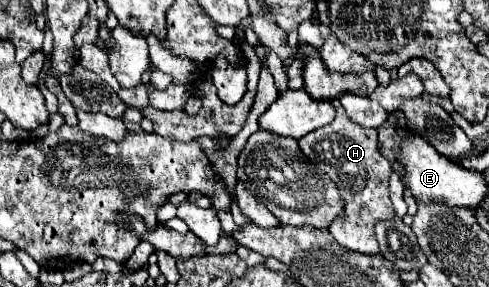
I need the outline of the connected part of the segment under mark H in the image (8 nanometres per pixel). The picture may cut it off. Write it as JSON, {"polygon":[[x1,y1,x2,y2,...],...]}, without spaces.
{"polygon":[[337,108,335,120,329,126,321,126,319,130,303,136,299,146,303,154,307,154,309,160,315,160,319,170,337,184,341,196,345,198,345,218,337,218,337,222,329,226,333,238,351,252,379,256,381,250,375,238,375,224,379,220,391,220,395,214,389,200,391,164,377,148,377,130,355,124,345,114,345,108]]}

